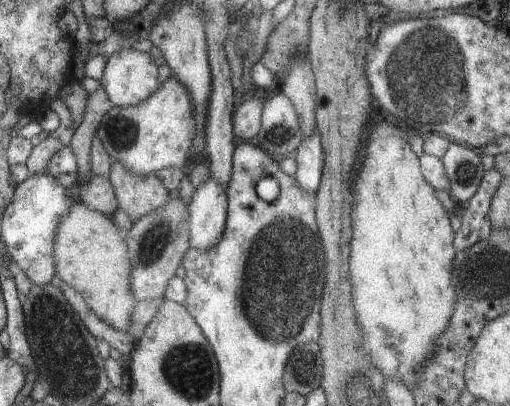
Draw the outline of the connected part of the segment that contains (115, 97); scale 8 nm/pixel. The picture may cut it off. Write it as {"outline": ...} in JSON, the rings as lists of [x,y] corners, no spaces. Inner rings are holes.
{"outline":[[[133,47],[121,51],[113,48],[100,83],[113,106],[136,107],[160,89],[159,68],[150,53],[142,53]]]}

